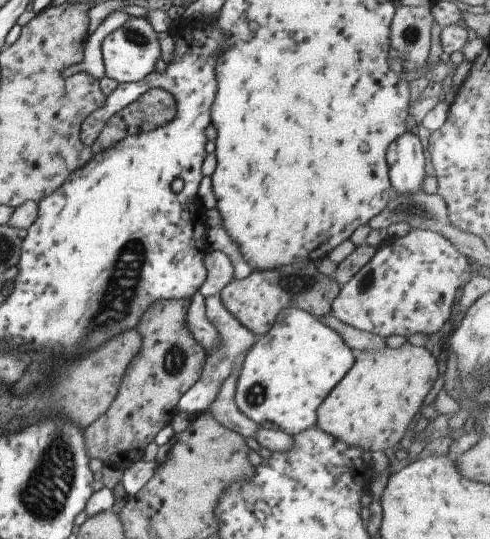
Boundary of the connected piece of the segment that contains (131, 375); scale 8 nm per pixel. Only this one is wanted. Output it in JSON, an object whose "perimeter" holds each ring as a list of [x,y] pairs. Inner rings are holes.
{"perimeter":[[[190,299],[160,300],[142,312],[138,324],[134,326],[140,334],[140,350],[126,366],[108,410],[82,432],[88,458],[96,458],[104,464],[106,438],[110,442],[110,436],[114,436],[112,442],[116,446],[116,442],[120,442],[120,428],[128,420],[132,420],[132,432],[142,432],[142,436],[134,436],[140,442],[136,448],[140,452],[140,448],[155,440],[162,427],[171,422],[178,399],[200,378],[204,350],[184,326],[184,314],[190,306]]]}

